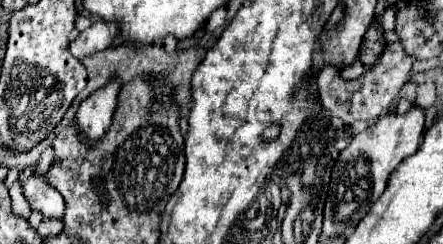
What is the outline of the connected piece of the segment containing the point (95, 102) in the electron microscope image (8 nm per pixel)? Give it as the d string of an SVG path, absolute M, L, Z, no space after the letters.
M110 80L106 88L100 88L98 92L92 92L78 108L76 120L82 136L88 140L100 140L112 120L112 114L118 104L118 94L120 94L122 84L118 80Z

